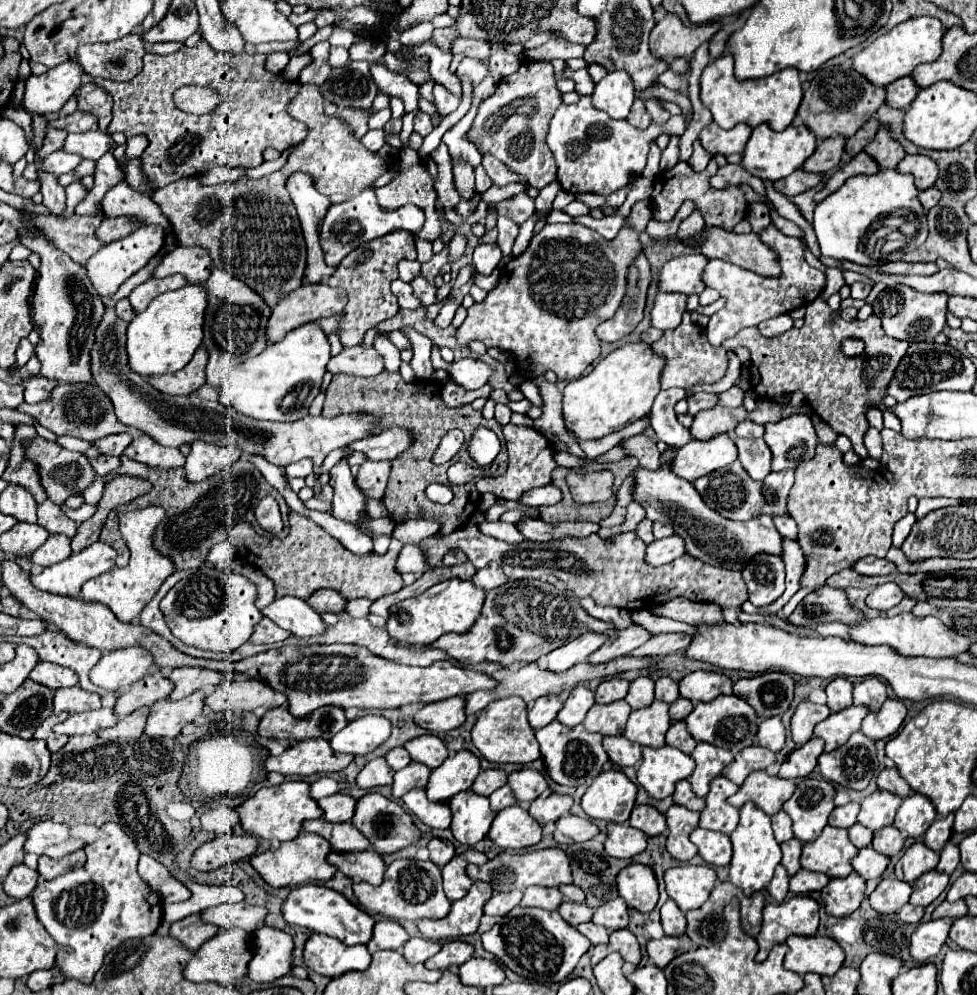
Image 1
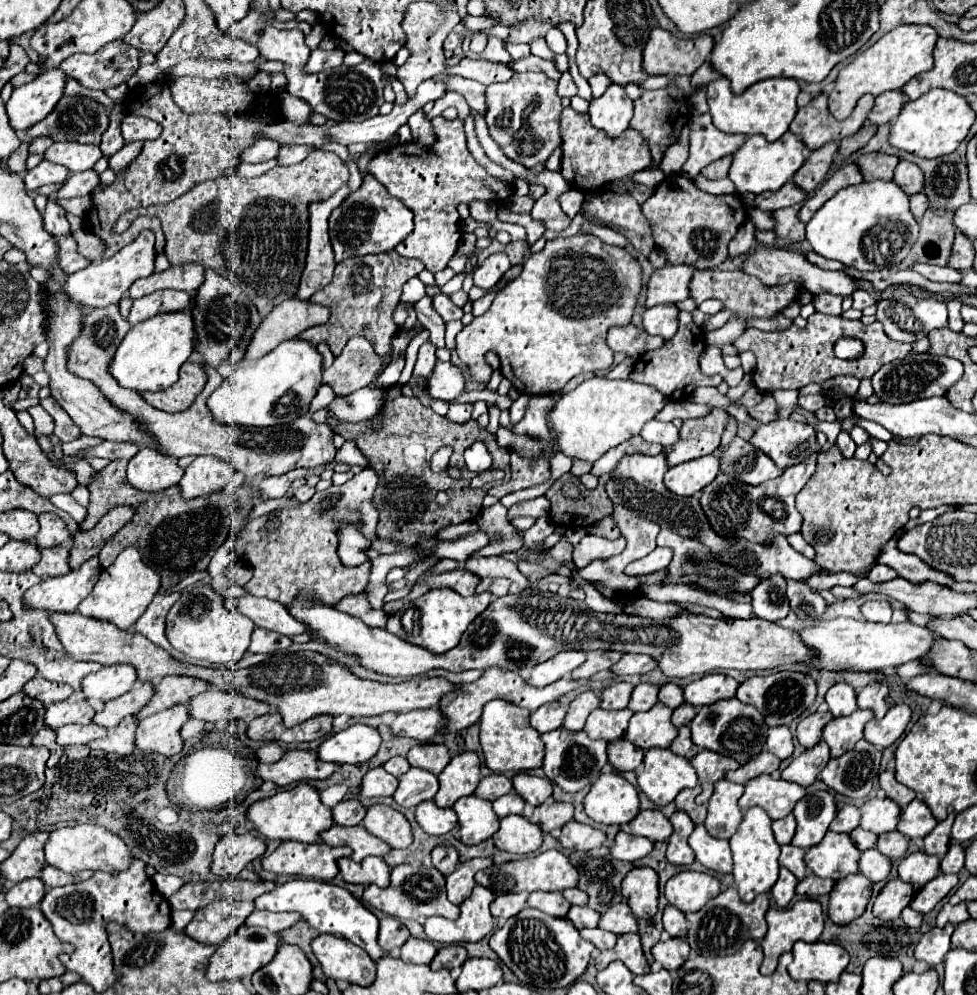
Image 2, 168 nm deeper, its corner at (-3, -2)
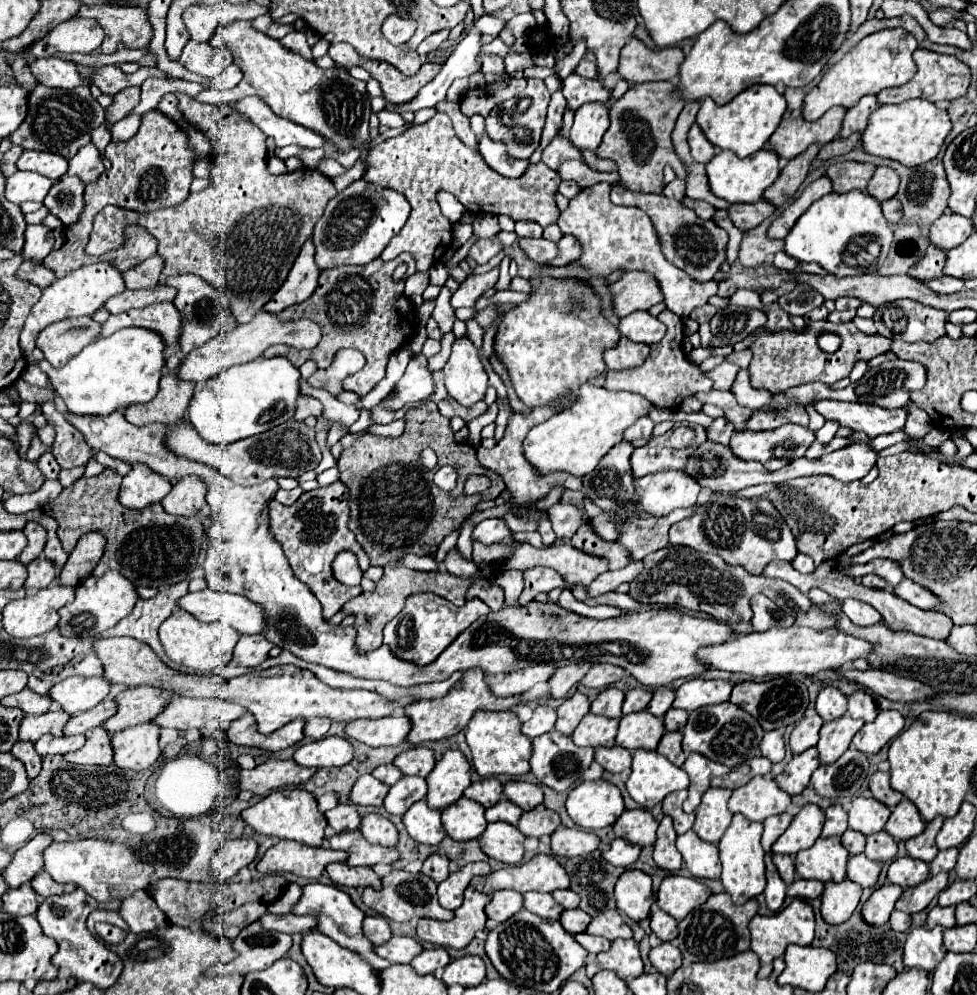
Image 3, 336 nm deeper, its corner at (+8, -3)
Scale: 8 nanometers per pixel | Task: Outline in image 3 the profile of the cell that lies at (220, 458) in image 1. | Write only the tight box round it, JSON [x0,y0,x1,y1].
[161,478,207,516]

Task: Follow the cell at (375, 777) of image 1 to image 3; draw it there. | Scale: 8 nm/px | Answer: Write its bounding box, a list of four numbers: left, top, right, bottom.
[351,774,389,806]

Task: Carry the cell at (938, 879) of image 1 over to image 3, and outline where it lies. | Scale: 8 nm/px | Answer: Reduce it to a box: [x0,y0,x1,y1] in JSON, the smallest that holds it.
[897,874,947,914]

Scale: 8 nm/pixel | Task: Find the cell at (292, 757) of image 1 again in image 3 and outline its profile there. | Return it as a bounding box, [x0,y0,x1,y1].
[239,760,315,796]

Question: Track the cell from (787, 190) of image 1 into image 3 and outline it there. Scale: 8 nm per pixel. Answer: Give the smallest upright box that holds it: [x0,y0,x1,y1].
[727,200,775,232]

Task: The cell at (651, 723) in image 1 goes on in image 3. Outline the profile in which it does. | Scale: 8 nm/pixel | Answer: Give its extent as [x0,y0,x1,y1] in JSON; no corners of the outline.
[617,712,665,750]

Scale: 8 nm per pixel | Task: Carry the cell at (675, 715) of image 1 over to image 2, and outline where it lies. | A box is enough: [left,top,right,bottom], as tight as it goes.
[672,703,696,727]

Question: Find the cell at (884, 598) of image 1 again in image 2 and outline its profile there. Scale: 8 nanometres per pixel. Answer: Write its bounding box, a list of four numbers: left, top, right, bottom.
[862,599,892,623]

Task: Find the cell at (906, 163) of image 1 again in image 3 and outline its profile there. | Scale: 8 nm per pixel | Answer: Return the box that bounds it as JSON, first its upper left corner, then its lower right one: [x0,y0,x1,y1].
[867,168,899,202]

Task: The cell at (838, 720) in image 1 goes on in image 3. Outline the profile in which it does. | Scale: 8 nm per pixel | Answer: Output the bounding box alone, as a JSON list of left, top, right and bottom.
[817,714,863,764]

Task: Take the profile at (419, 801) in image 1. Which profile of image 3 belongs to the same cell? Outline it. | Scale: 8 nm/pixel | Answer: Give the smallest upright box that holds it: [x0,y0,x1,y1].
[403,800,445,846]

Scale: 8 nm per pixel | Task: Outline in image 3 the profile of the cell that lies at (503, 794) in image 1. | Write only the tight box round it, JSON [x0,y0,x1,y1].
[485,800,523,826]

